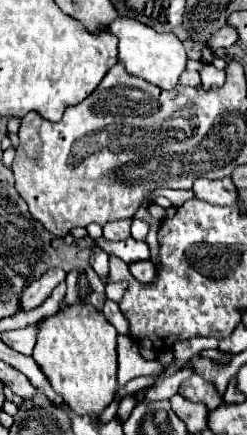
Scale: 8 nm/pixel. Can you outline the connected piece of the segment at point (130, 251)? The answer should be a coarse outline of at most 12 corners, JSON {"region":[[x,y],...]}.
{"region":[[133,237],[109,243],[97,239],[107,253],[125,263],[149,259],[149,245]]}

